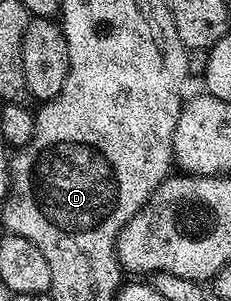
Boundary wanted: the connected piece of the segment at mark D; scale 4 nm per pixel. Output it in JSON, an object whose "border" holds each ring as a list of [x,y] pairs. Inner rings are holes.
{"border":[[[35,140],[35,144],[31,144],[31,148],[27,148],[27,156],[29,156],[29,158],[33,156],[33,162],[31,162],[31,166],[29,166],[29,194],[31,194],[31,200],[33,200],[33,208],[35,208],[35,212],[39,212],[39,214],[41,214],[41,218],[47,222],[47,226],[55,228],[57,232],[63,232],[63,234],[67,234],[67,236],[93,234],[95,230],[103,228],[103,224],[105,224],[109,218],[113,218],[113,214],[117,212],[119,204],[123,206],[123,200],[125,200],[123,174],[117,174],[113,158],[107,158],[105,150],[101,150],[101,146],[97,146],[97,142],[95,142],[95,144],[91,144],[91,142],[83,142],[83,140],[57,140],[57,142],[49,142],[49,144],[39,146]]]}

